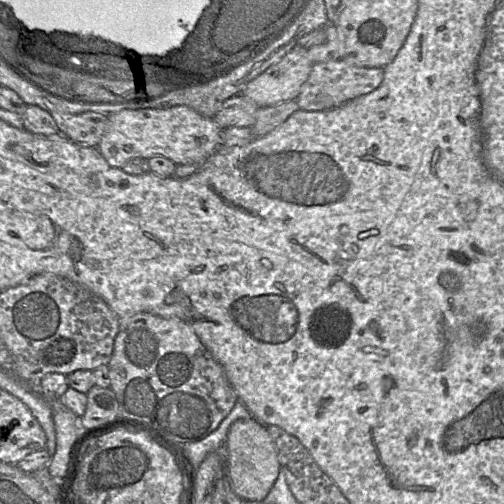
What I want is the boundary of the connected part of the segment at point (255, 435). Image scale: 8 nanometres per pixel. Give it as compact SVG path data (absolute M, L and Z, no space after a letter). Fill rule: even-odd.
M254 417L235 421L227 434L226 449L228 476L233 492L242 499L262 502L270 492L280 470L276 447L267 426Z

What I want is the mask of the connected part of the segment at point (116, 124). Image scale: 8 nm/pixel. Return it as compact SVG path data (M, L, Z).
M183 105L164 109L124 109L107 116L109 127L97 147L110 166L121 169L133 158L155 156L164 156L176 165L202 165L217 152L224 130L213 118Z

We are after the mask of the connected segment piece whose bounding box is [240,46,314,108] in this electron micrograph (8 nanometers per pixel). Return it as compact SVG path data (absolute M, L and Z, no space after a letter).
M296 46L279 63L252 80L240 94L253 100L259 108L295 100L313 64L307 49Z

